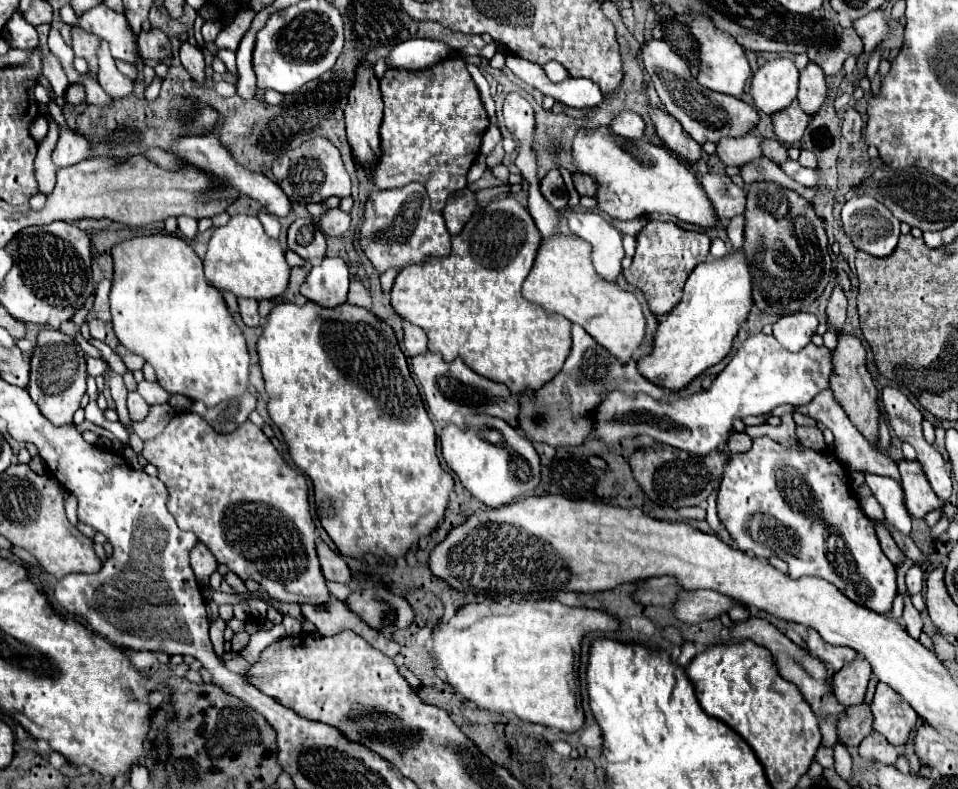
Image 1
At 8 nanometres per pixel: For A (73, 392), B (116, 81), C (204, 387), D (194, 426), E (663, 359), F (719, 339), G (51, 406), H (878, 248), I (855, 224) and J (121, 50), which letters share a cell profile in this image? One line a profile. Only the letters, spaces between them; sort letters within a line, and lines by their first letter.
A G
B
C
D
E F
H I
J

